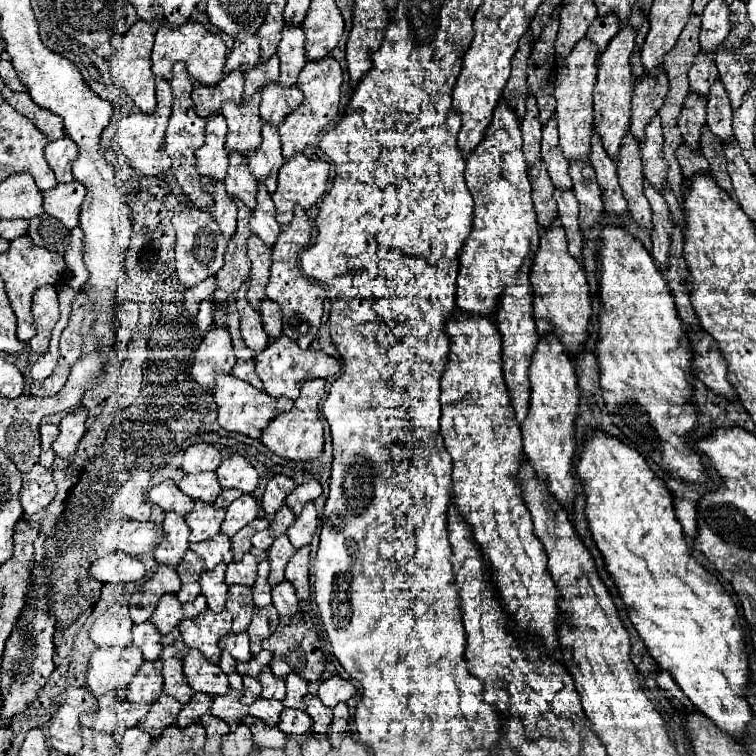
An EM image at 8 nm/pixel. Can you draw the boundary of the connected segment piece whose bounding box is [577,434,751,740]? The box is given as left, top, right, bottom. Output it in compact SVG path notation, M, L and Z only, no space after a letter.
M595 434L595 438L587 438L577 462L577 476L587 498L585 516L589 532L603 554L605 570L619 590L625 612L645 642L649 654L673 676L685 696L705 716L709 716L733 738L743 740L745 728L751 720L751 708L745 698L749 662L745 654L743 628L739 622L741 618L733 598L723 590L721 582L687 552L689 548L683 528L675 518L671 492L663 480L651 472L645 458L635 448L623 444L619 438L611 438L609 434Z

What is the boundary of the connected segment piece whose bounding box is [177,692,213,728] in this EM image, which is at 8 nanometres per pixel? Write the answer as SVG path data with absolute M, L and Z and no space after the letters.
M195 692L195 694L191 696L191 700L181 708L181 712L179 712L179 716L177 716L177 726L183 728L183 726L197 724L199 718L201 718L203 714L209 712L211 702L213 702L213 696L209 696L209 694L201 694L201 692Z

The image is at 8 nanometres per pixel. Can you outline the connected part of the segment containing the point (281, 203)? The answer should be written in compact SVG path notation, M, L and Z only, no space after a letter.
M303 154L287 160L279 170L277 190L271 196L277 208L277 222L289 224L293 218L293 206L299 204L305 210L325 194L329 178L329 162L309 160Z

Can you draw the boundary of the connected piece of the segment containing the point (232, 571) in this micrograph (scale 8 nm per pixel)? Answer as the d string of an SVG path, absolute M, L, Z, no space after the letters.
M249 552L243 556L241 562L233 562L227 566L227 578L225 582L229 586L233 584L241 584L241 586L253 586L255 584L255 578L257 578L257 558Z

